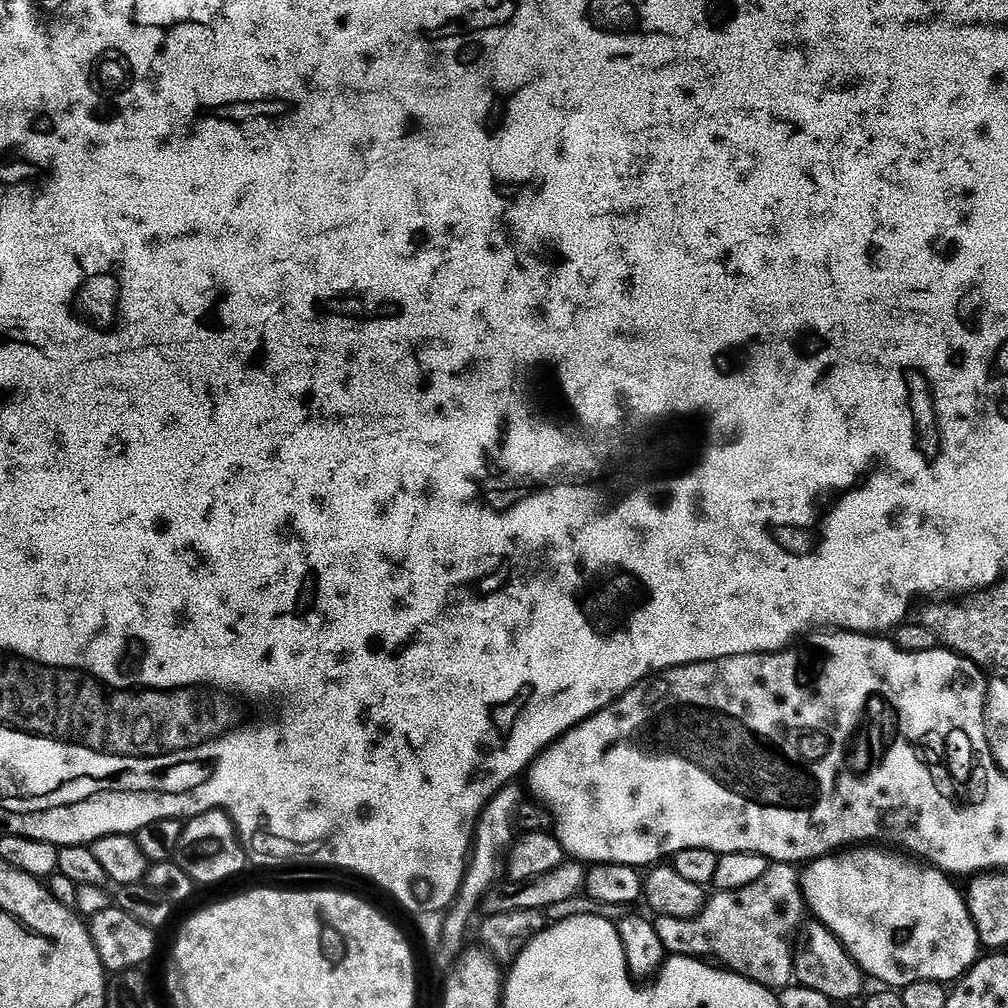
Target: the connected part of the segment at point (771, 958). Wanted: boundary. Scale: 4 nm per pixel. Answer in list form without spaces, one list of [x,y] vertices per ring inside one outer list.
[[[776,862],[769,866],[766,874],[762,874],[758,882],[754,882],[754,886],[746,886],[742,890],[733,892],[716,892],[713,897],[713,900],[711,897],[705,903],[700,915],[694,918],[655,917],[654,923],[658,930],[658,938],[662,938],[665,953],[673,956],[692,956],[695,960],[705,962],[711,960],[719,962],[727,971],[736,972],[748,980],[753,980],[773,990],[783,990],[789,987],[796,975],[794,941],[805,923],[804,912],[806,916],[801,873],[791,864]]]

